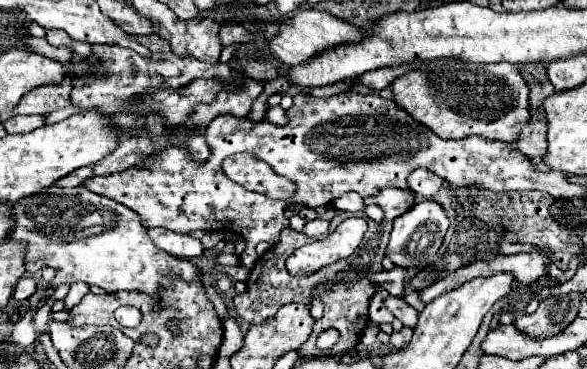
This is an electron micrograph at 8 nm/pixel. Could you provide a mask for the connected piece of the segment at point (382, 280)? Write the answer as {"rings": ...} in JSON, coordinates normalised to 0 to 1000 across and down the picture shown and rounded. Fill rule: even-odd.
{"rings":[[[668,726],[664,737],[661,732],[651,732],[647,743],[630,743],[630,753],[637,753],[637,780],[654,780],[664,802],[685,802],[688,797],[688,748],[692,748],[692,732],[688,726]]]}

